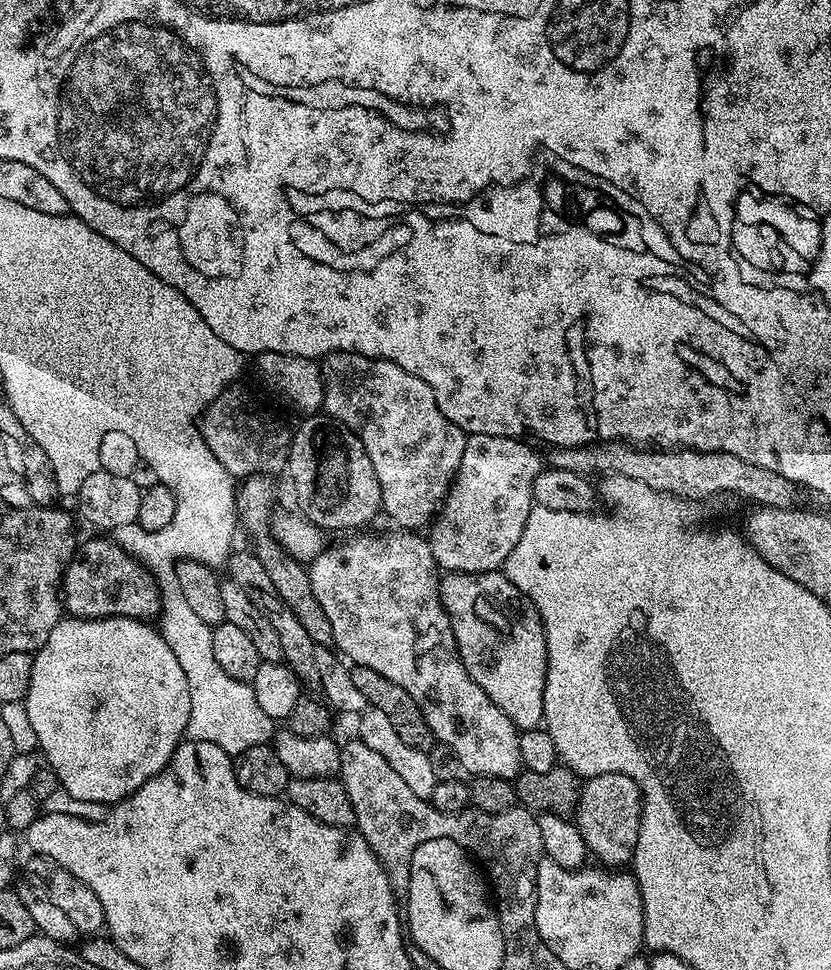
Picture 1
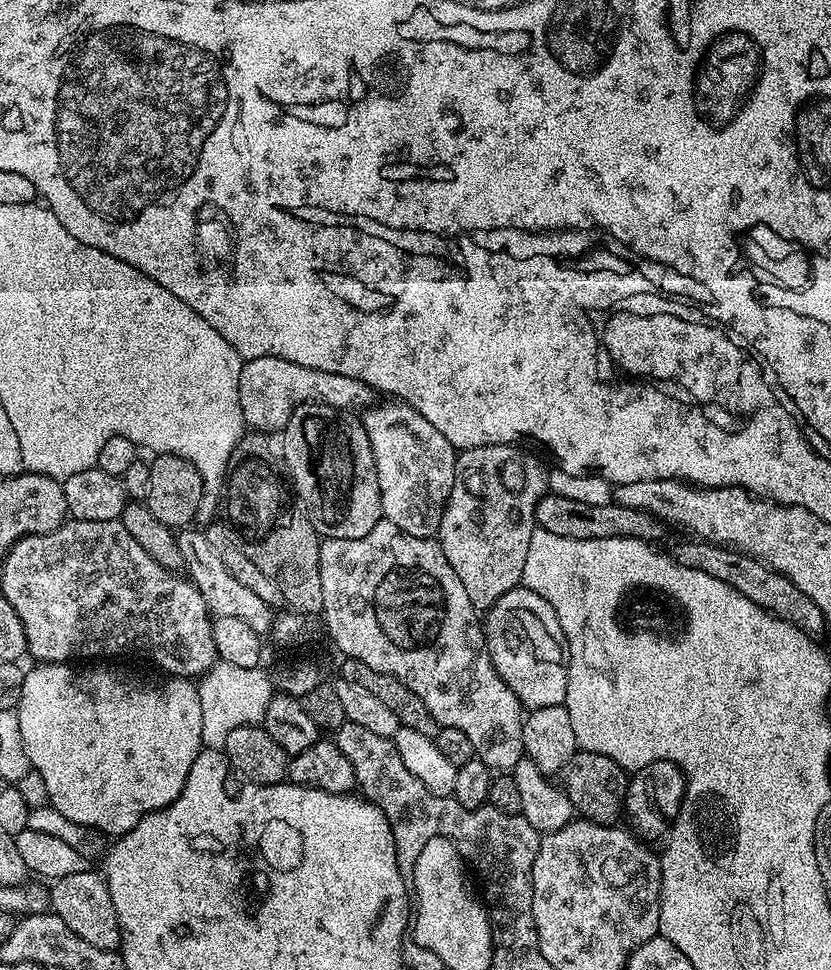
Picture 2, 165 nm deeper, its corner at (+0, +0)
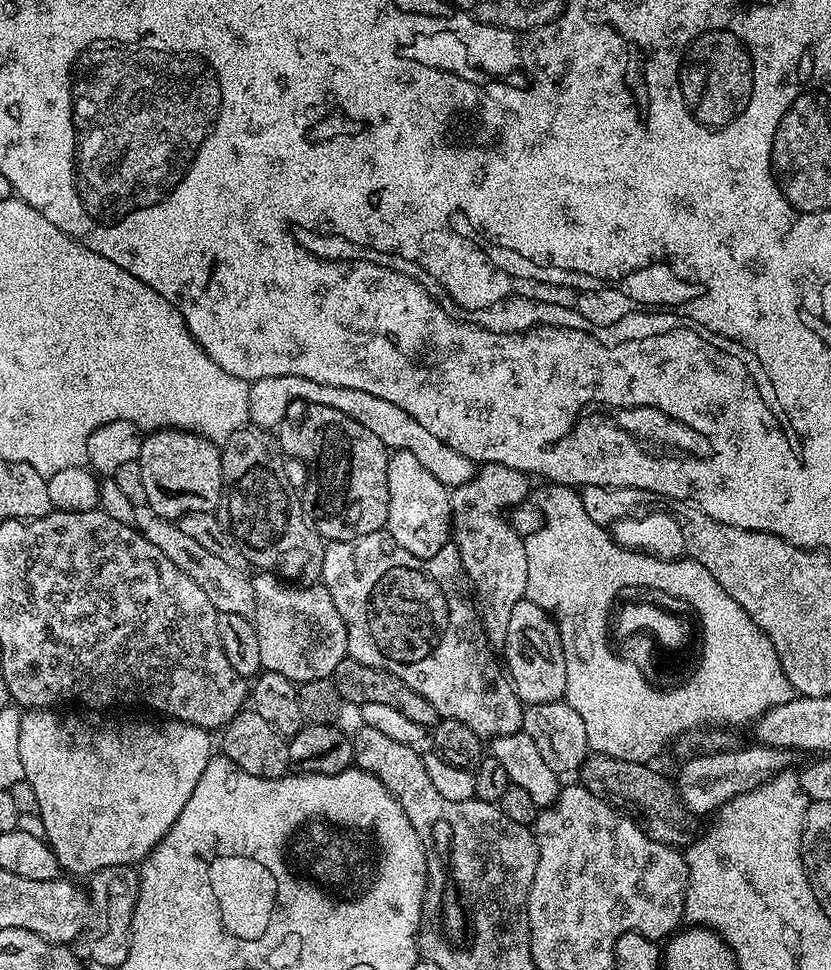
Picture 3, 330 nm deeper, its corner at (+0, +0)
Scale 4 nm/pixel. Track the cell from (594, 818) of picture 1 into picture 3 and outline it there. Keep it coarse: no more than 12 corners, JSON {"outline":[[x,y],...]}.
{"outline":[[793,753],[696,756],[674,775],[693,817],[715,813],[785,771]]}

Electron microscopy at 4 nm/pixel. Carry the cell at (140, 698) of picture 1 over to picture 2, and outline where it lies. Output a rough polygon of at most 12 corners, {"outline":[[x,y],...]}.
{"outline":[[28,668],[32,771],[70,822],[124,836],[182,794],[199,687]]}

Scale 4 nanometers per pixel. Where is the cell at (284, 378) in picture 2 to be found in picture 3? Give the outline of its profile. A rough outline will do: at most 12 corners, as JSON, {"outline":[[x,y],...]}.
{"outline":[[310,378],[253,380],[248,419],[279,429],[290,402],[330,406],[389,450],[414,454],[449,490],[474,462],[406,410]]}

